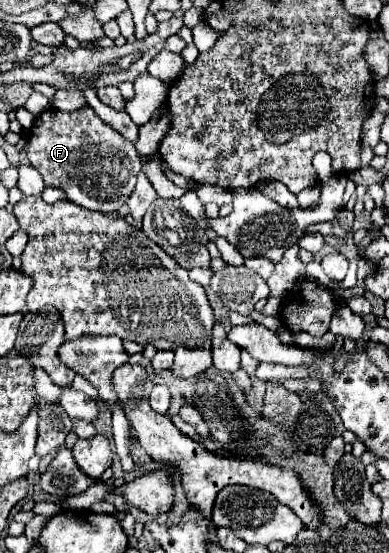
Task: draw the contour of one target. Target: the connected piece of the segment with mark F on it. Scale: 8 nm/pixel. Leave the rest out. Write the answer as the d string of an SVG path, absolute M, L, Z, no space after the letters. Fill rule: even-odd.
M89 106L75 112L59 112L49 108L39 114L29 130L27 158L43 176L45 186L63 188L67 200L79 204L81 208L99 212L115 212L123 206L135 188L137 174L141 172L141 158L135 146L117 130L107 126L107 122L103 122ZM89 144L109 146L111 156L99 156L99 150L95 156L83 156L83 148Z

